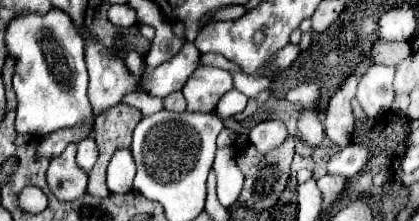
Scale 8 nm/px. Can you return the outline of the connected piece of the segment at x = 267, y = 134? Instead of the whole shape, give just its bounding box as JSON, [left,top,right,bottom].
[250,118,288,152]

